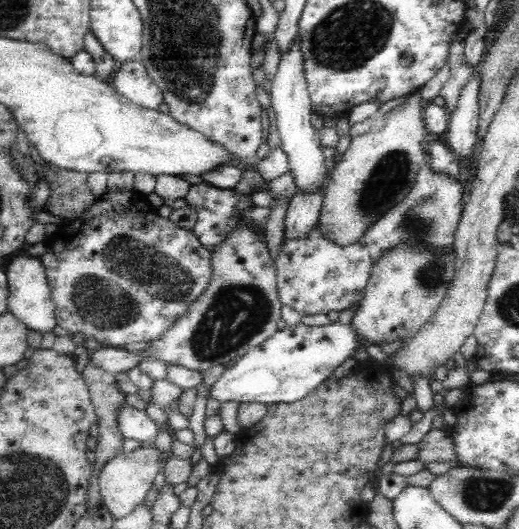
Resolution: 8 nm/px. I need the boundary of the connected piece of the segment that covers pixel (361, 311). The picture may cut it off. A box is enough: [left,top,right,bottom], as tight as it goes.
[349,243,457,346]

